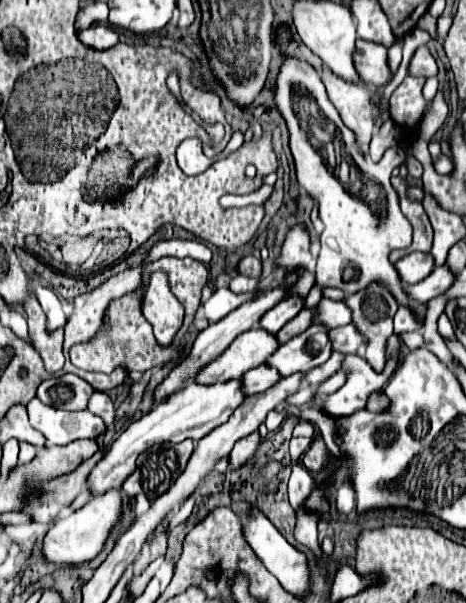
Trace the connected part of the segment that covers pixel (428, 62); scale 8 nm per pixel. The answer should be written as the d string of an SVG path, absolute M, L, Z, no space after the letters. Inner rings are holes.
M421 45L409 63L409 75L413 77L433 77L437 75L437 63L429 53L427 45Z

